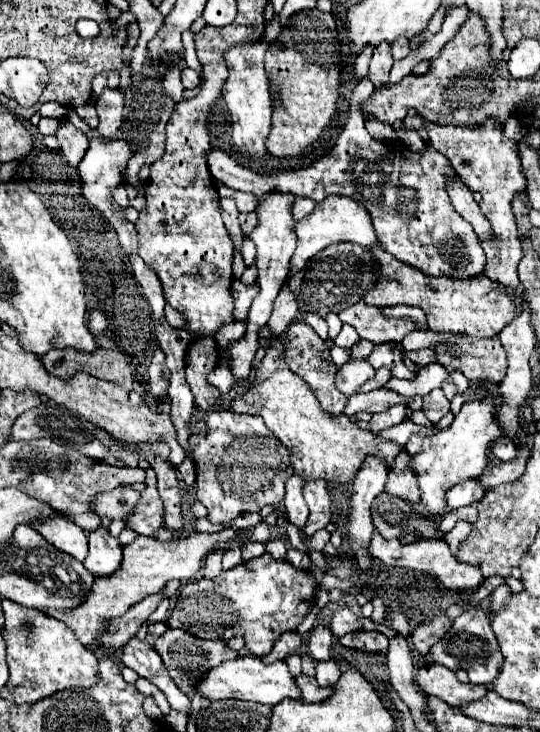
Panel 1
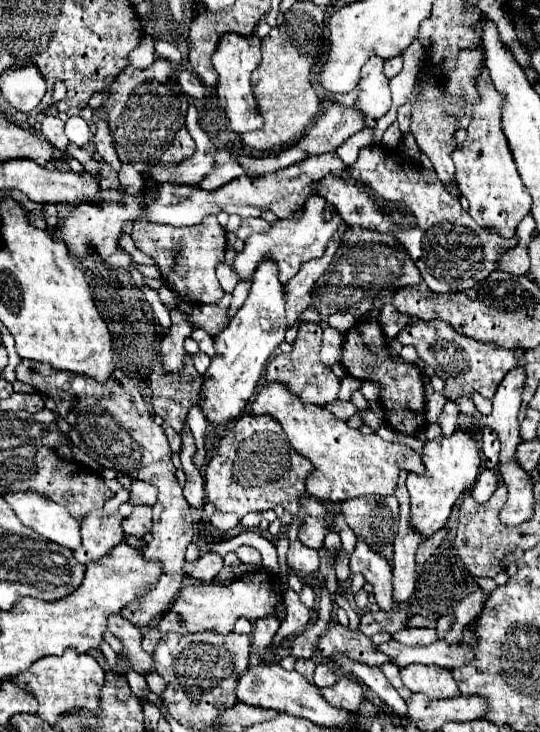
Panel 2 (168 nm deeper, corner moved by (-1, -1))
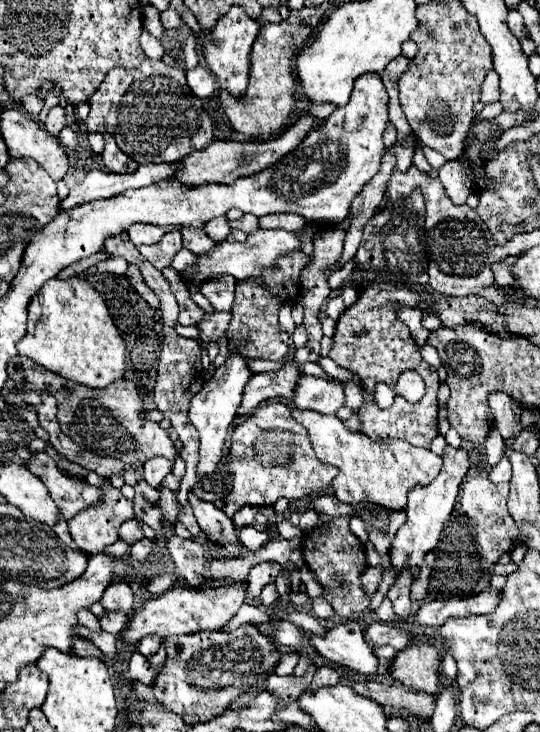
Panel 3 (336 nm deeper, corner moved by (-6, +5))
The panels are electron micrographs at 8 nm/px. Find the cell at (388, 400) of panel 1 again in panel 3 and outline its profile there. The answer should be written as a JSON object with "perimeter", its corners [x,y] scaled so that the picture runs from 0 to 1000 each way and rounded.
{"perimeter":[[[559,511],[544,533],[544,555],[556,560],[578,560],[593,566],[622,566],[637,552],[633,525],[604,522],[604,516]]]}

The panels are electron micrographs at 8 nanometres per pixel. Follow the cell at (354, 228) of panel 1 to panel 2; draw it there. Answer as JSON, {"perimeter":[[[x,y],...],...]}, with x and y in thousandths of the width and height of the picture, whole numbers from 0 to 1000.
{"perimeter":[[[572,268],[550,298],[513,301],[498,317],[465,320],[454,328],[454,342],[446,347],[439,347],[435,361],[431,361],[431,366],[439,369],[446,383],[465,383],[465,369],[472,369],[472,363],[476,363],[480,352],[487,352],[487,347],[502,347],[502,352],[509,352],[509,358],[517,358],[517,380],[524,388],[531,385],[531,380],[543,380],[543,374],[565,358],[594,352],[602,347],[613,325],[628,317],[628,309],[639,309],[639,301],[624,290],[613,290],[613,301],[602,301],[602,281],[606,281],[606,273],[598,268]]]}

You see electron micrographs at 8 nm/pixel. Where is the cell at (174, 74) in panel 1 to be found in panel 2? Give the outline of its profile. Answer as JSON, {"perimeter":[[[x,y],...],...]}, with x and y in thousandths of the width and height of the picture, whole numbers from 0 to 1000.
{"perimeter":[[[291,55],[287,57],[287,68],[291,68],[291,77],[294,79],[306,79],[306,82],[313,82],[324,90],[335,90],[339,87],[339,77],[335,77],[335,71],[320,60],[302,57],[302,55]]]}

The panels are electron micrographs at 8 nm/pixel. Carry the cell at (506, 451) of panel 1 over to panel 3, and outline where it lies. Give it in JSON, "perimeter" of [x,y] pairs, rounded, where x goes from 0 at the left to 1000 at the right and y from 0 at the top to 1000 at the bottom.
{"perimeter":[[[911,585],[911,590],[900,598],[900,626],[904,626],[904,634],[907,637],[922,634],[930,617],[933,617],[933,601],[930,601],[926,590],[919,585]]]}

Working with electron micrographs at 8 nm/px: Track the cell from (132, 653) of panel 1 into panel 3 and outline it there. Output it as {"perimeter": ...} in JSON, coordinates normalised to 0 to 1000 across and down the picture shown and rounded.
{"perimeter":[[[222,787],[207,790],[207,798],[189,811],[189,828],[196,833],[226,833],[233,839],[248,836],[248,809],[241,795],[226,792]]]}

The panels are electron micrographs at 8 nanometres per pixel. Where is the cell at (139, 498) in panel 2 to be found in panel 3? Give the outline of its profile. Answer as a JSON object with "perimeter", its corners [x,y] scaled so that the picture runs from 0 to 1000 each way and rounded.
{"perimeter":[[[300,623],[278,626],[278,628],[267,631],[267,656],[270,656],[278,664],[293,667],[296,658],[304,656],[304,650],[307,650],[315,642],[319,642],[319,631],[315,631],[315,628],[307,628],[307,626],[300,626]]]}

